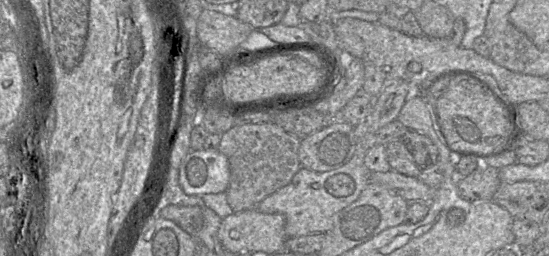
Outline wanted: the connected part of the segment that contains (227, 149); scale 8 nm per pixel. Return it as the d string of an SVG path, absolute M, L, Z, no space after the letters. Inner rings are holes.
M256 123L237 125L221 135L218 150L223 153L230 165L230 181L226 193L227 202L233 212L257 209L257 205L265 197L287 185L301 168L298 158L300 139L287 133L274 123Z

